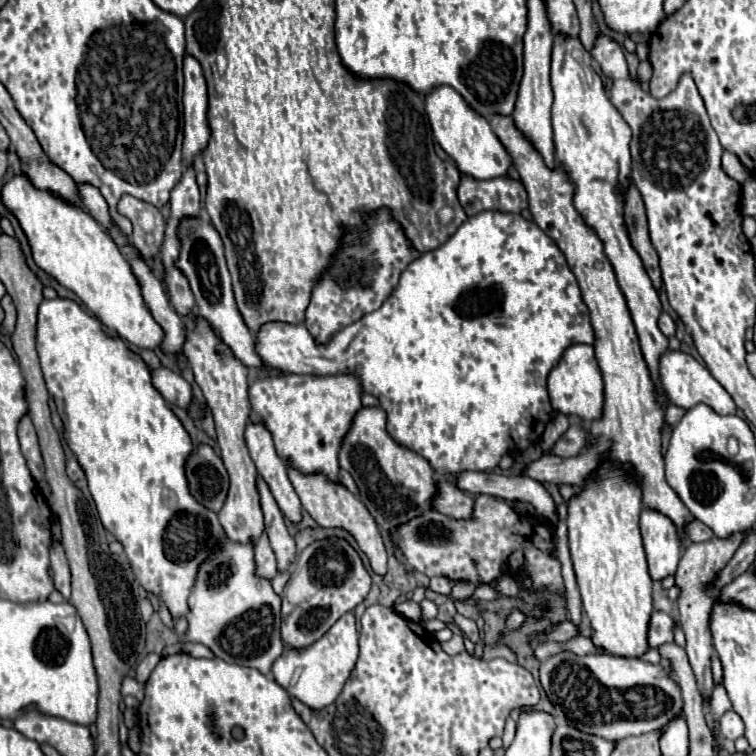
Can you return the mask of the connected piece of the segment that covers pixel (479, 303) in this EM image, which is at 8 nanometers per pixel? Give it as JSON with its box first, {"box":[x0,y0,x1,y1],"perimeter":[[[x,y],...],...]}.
{"box":[253,212,595,482],"perimeter":[[[479,212],[471,218],[467,218],[459,226],[459,230],[443,246],[439,246],[437,250],[425,252],[421,258],[413,260],[407,266],[407,270],[399,278],[399,286],[395,288],[395,292],[385,300],[385,304],[379,310],[365,314],[355,324],[337,332],[329,344],[325,344],[325,346],[315,344],[315,340],[307,332],[305,324],[287,324],[287,322],[267,322],[253,334],[253,338],[255,338],[255,352],[261,358],[265,370],[317,374],[317,376],[337,374],[337,372],[355,372],[361,378],[363,390],[377,396],[383,410],[387,412],[389,434],[405,448],[423,456],[431,464],[431,468],[435,472],[439,472],[447,482],[451,482],[451,472],[493,470],[503,456],[503,442],[507,442],[509,438],[521,450],[525,450],[529,444],[537,442],[545,430],[545,424],[551,420],[551,414],[553,414],[549,394],[547,394],[547,376],[549,376],[551,368],[559,362],[559,358],[567,346],[579,344],[579,342],[593,344],[593,340],[595,340],[593,328],[589,322],[589,310],[587,310],[585,302],[581,300],[581,290],[577,286],[577,280],[575,280],[573,272],[569,270],[559,246],[543,230],[539,230],[535,222],[529,224],[521,216],[505,214],[505,212]]]}

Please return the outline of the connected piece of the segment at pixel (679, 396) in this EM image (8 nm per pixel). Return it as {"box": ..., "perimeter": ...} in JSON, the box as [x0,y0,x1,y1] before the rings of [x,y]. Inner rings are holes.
{"box":[659,352,737,414],"perimeter":[[[665,352],[661,356],[661,364],[659,364],[659,376],[661,376],[661,384],[663,390],[667,392],[667,398],[671,404],[677,404],[681,408],[693,408],[695,404],[703,402],[711,408],[715,408],[715,412],[719,414],[735,414],[737,406],[733,402],[733,398],[729,396],[729,392],[713,378],[713,374],[709,372],[707,366],[699,364],[693,356],[685,354],[685,352]]]}

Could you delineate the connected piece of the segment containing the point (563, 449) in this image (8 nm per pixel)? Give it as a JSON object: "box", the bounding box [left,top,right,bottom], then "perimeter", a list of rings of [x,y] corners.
{"box":[551,416,587,458],"perimeter":[[[569,416],[569,428],[567,432],[555,442],[555,446],[551,448],[551,454],[561,456],[561,458],[569,458],[569,456],[577,456],[579,450],[583,450],[587,446],[587,432],[585,428],[581,428],[583,424],[579,422],[577,416]]]}

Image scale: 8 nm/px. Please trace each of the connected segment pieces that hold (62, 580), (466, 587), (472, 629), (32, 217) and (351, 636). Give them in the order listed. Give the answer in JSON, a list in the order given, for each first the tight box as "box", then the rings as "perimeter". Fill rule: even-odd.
[{"box":[51,544,71,598],"perimeter":[[[61,544],[51,546],[51,570],[53,570],[55,588],[63,594],[63,598],[69,598],[71,596],[71,574],[69,574],[69,564],[67,564]]]},{"box":[451,582,475,602],"perimeter":[[[455,582],[453,590],[451,590],[451,598],[457,602],[463,602],[465,598],[469,598],[473,594],[475,586],[471,582]]]},{"box":[455,614,479,642],"perimeter":[[[457,614],[457,616],[455,616],[455,624],[463,630],[463,634],[465,634],[471,642],[479,642],[479,630],[477,630],[475,620],[469,620],[469,618]]]},{"box":[3,174,163,350],"perimeter":[[[19,174],[13,180],[9,180],[3,186],[3,204],[17,216],[23,232],[27,234],[35,264],[43,268],[47,274],[51,274],[61,286],[73,290],[81,302],[111,330],[115,330],[121,338],[135,344],[137,348],[155,350],[163,342],[163,328],[153,320],[143,296],[137,276],[131,270],[131,264],[127,258],[119,252],[119,246],[113,242],[113,238],[107,234],[107,230],[83,208],[71,208],[65,200],[59,200],[57,196],[51,196],[49,192],[39,192],[31,186],[31,182]]]},{"box":[273,612,359,710],"perimeter":[[[347,612],[329,628],[329,632],[323,638],[319,638],[309,648],[303,648],[303,650],[287,648],[275,660],[273,676],[287,690],[289,696],[295,696],[309,708],[319,710],[319,708],[325,708],[327,704],[331,704],[339,696],[347,676],[351,674],[351,670],[357,662],[357,654],[359,654],[359,646],[357,646],[355,614]]]}]

